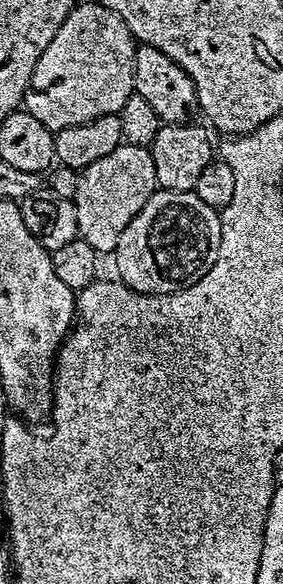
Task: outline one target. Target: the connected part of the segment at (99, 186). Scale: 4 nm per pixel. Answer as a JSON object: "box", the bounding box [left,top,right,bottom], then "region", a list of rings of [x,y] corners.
{"box":[73,144,157,255],"region":[[[122,144],[109,151],[105,159],[89,163],[79,173],[77,191],[73,198],[77,207],[79,237],[89,243],[100,255],[114,254],[121,239],[121,231],[133,223],[137,211],[155,194],[157,171],[153,167],[153,155],[146,145]]]}

